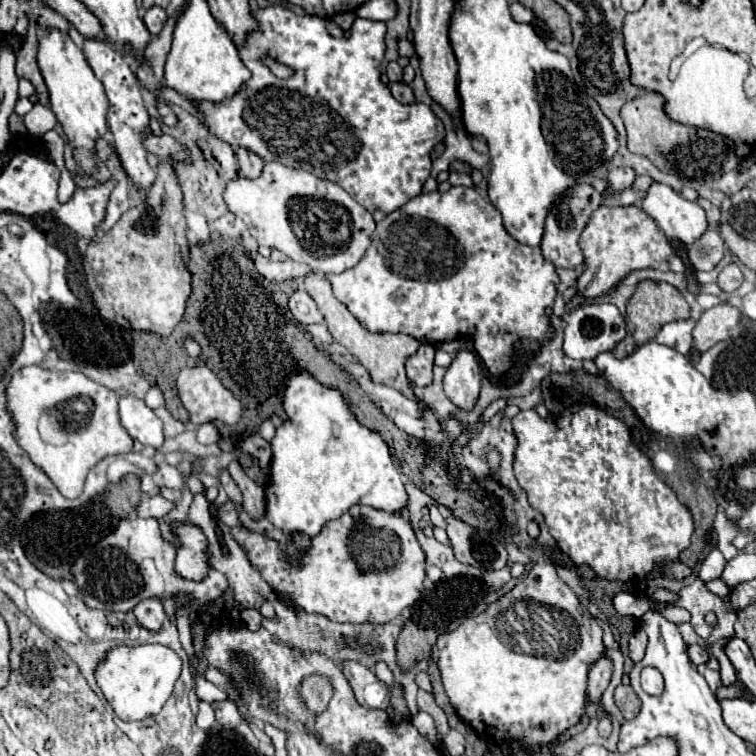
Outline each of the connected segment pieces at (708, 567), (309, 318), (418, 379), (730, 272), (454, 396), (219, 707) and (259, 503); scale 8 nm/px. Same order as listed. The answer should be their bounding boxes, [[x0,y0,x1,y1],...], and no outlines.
[[699,547,727,581],[289,289,323,327],[405,347,435,385],[717,263,743,291],[443,349,481,409],[213,699,241,729],[227,461,265,519]]

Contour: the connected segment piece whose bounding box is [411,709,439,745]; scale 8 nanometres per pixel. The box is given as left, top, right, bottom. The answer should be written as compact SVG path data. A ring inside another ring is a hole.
M417 711L415 715L413 715L413 725L419 729L419 733L423 733L431 743L439 743L437 741L437 735L435 735L435 723L433 723L433 719L431 719L431 715L429 713L425 713L425 711Z

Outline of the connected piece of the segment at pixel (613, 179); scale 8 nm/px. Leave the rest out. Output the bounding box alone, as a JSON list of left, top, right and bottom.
[607,167,635,193]

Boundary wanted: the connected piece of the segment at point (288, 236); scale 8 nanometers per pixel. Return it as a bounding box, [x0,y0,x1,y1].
[223,161,375,273]

